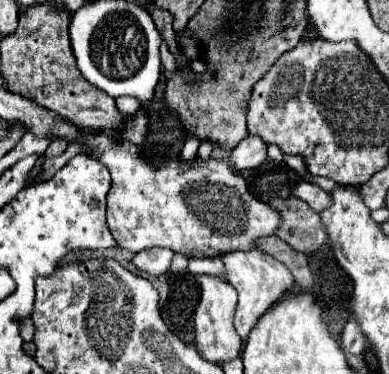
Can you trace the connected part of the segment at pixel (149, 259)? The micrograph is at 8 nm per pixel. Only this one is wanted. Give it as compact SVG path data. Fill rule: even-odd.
M153 247L147 251L141 251L133 257L133 265L137 265L141 271L149 275L165 275L169 273L169 265L173 261L173 251L163 247Z

